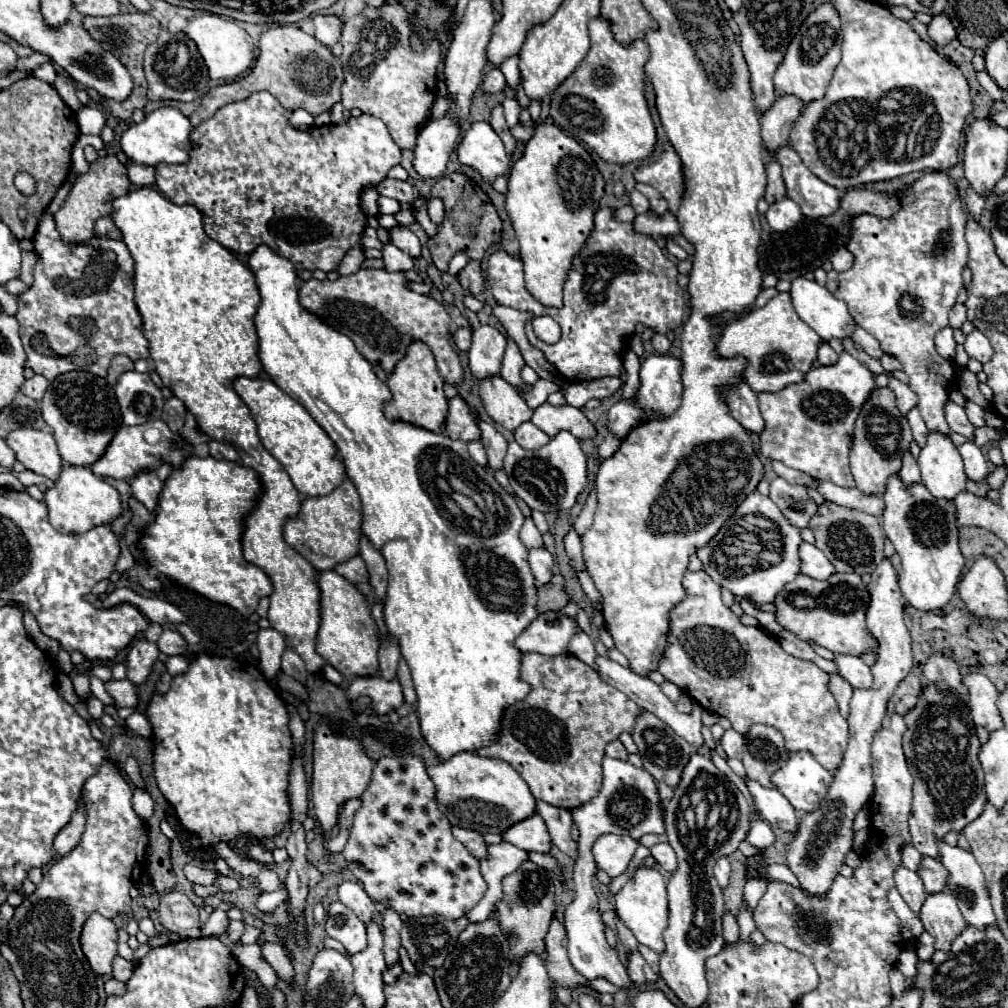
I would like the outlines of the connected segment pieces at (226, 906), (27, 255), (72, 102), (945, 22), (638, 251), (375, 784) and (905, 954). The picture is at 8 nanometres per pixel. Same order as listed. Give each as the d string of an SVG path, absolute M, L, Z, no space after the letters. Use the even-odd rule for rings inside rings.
M220 903L218 909L214 909L214 911L210 913L210 919L208 919L206 925L202 927L202 935L204 935L204 937L210 937L212 933L216 933L216 937L224 937L224 941L228 941L228 939L226 939L226 927L228 927L228 923L230 923L228 911L230 911L232 907L234 907L232 903Z
M24 251L22 253L22 275L20 279L30 287L32 285L32 271L36 265L36 253L34 251Z
M58 73L56 77L56 83L54 83L54 89L58 91L58 95L64 99L64 103L72 109L72 111L80 111L82 109L82 103L78 101L76 97L76 87L72 83L72 79L64 73Z
M940 13L940 15L934 15L932 23L928 25L928 35L938 47L942 47L942 45L948 45L952 39L956 39L958 31L954 23L944 13Z
M602 207L596 211L594 229L582 251L574 257L568 273L562 309L544 307L526 291L520 259L510 257L504 251L496 251L488 259L488 281L492 295L500 305L532 313L534 317L548 315L562 327L562 339L554 345L546 345L534 335L532 321L526 321L526 335L568 381L592 381L620 375L624 361L622 347L628 337L634 335L634 327L638 323L654 331L668 333L680 327L684 319L686 301L684 289L678 285L676 261L666 257L650 235L634 231L632 223L618 221L614 211L614 207Z
M420 755L380 757L376 761L376 769L382 771L372 773L372 781L362 797L360 809L354 813L352 831L344 847L348 871L364 885L364 891L372 901L378 901L396 913L404 913L408 917L464 917L482 899L488 885L480 873L480 861L472 857L458 839L454 839L448 817L438 809L436 787L426 773L424 759Z
M906 947L902 953L900 953L900 961L898 961L898 969L902 971L902 975L906 975L908 979L916 977L918 975L918 969L916 965L920 963L916 951L912 947Z

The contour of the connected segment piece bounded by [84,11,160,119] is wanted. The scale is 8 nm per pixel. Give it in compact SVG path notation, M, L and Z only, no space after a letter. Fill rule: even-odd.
M120 13L116 17L84 17L84 27L92 33L92 37L96 37L98 41L106 43L108 49L112 49L120 61L124 61L124 65L128 65L132 79L134 79L134 93L132 97L128 97L128 101L124 103L116 103L116 101L108 101L104 99L104 107L108 109L108 113L112 113L114 117L120 119L130 119L134 109L142 109L146 105L146 79L144 79L144 71L142 71L142 53L144 49L154 43L160 35L160 23L150 15L150 13Z

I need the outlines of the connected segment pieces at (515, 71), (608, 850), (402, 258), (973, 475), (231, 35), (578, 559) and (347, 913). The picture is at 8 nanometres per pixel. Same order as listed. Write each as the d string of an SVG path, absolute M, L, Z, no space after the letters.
M512 55L512 57L508 57L502 65L500 65L500 69L502 69L502 73L504 73L504 77L506 77L506 83L512 87L512 89L516 89L518 87L518 83L520 83L520 67L518 67L518 55Z
M608 833L594 843L592 853L602 871L606 871L610 877L618 877L628 869L638 845L640 841L632 839L630 835Z
M378 229L378 235L380 235L380 241L384 243L384 269L386 271L410 271L414 269L414 259L410 255L406 255L404 251L400 251L398 247L394 247L392 243L388 243L388 237L386 237L386 231L384 229Z
M966 441L964 445L958 447L958 451L960 451L962 459L964 459L964 467L966 467L968 479L972 479L974 483L986 481L986 477L990 473L990 463L982 455L980 447L976 443L972 443L972 441Z
M202 13L188 21L184 33L188 33L188 37L192 37L196 41L196 45L208 65L210 79L234 81L238 77L244 77L256 61L254 39L234 19L224 19L222 15L214 15L214 13Z
M570 531L570 533L566 535L566 539L564 539L564 545L566 545L566 553L568 553L568 555L570 555L570 559L572 559L574 569L576 569L576 571L584 569L584 559L582 559L582 543L580 543L580 537L578 537L574 531Z
M340 901L332 903L326 917L326 935L340 941L348 955L366 949L366 925Z

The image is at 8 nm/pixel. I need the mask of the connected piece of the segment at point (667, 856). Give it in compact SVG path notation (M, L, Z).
M658 843L658 845L654 845L652 849L650 849L650 853L652 853L652 857L656 859L656 863L662 867L662 869L666 869L666 871L674 871L678 865L676 865L676 853L674 853L674 849L670 847L670 843Z

